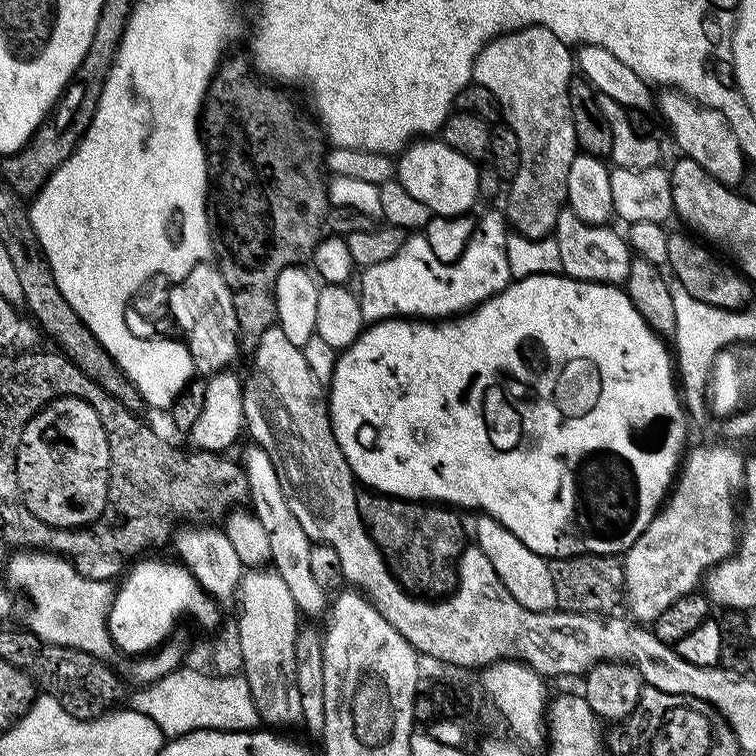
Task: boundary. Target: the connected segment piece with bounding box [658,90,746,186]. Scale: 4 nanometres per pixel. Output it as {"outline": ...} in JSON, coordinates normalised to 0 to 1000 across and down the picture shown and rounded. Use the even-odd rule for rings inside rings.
{"outline":[[[878,119],[874,123],[870,127],[873,153],[884,163],[890,188],[901,196],[898,200],[923,214],[929,225],[944,230],[944,235],[950,235],[956,243],[978,245],[978,238],[987,229],[984,200],[959,153],[950,146],[935,143],[925,132],[917,132],[905,122]]]}

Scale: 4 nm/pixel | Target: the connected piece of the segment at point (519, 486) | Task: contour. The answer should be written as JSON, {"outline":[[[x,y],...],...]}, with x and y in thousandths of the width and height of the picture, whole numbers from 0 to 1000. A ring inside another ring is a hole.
{"outline":[[[745,362],[679,369],[659,389],[631,401],[623,410],[602,421],[578,425],[525,421],[488,427],[472,450],[444,474],[439,507],[431,519],[439,581],[452,595],[455,610],[464,616],[467,631],[491,649],[508,651],[512,656],[525,656],[533,661],[602,669],[608,675],[635,672],[630,675],[669,696],[669,701],[675,701],[685,717],[728,738],[772,731],[790,735],[824,733],[839,722],[839,717],[844,717],[852,698],[860,696],[862,683],[852,683],[852,672],[866,673],[880,665],[901,618],[902,604],[911,591],[913,550],[897,517],[897,492],[892,485],[890,467],[885,456],[882,460],[878,455],[882,455],[880,446],[862,435],[849,415],[844,415],[824,380],[787,376],[784,370],[758,370]],[[753,680],[759,680],[759,693],[765,693],[765,701],[751,687]],[[819,693],[820,705],[811,714],[794,710],[803,706],[804,698],[815,698]]]}

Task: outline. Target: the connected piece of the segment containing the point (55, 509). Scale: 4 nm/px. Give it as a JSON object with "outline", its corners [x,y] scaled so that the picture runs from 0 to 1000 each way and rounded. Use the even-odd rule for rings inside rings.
{"outline":[[[79,524],[58,536],[30,566],[21,598],[21,631],[26,659],[48,688],[69,698],[112,698],[138,679],[147,635],[144,582],[139,563],[124,537],[101,524]]]}

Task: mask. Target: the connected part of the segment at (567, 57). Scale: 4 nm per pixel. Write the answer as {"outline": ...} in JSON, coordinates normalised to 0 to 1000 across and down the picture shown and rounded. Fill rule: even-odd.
{"outline":[[[702,32],[698,37],[667,42],[630,73],[624,106],[643,114],[659,130],[665,163],[685,177],[690,198],[685,230],[675,241],[677,250],[669,254],[669,290],[681,311],[702,317],[729,313],[738,283],[747,279],[749,235],[754,235],[754,214],[765,204],[751,128],[751,111],[758,104],[758,65],[717,34]]]}

